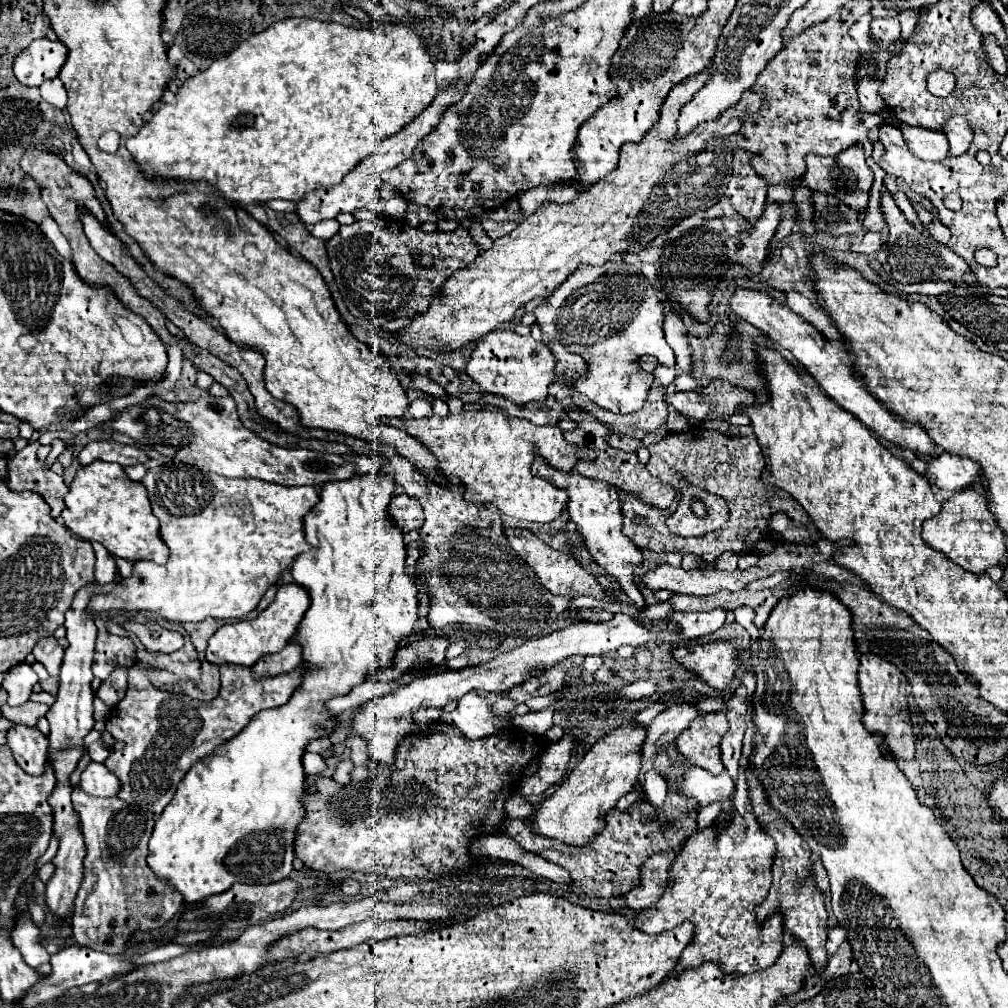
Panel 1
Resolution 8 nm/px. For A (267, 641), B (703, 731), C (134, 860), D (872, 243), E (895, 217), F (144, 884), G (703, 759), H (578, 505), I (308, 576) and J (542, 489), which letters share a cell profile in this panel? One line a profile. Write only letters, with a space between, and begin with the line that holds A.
A
B G
C F
D
E
H
I
J

